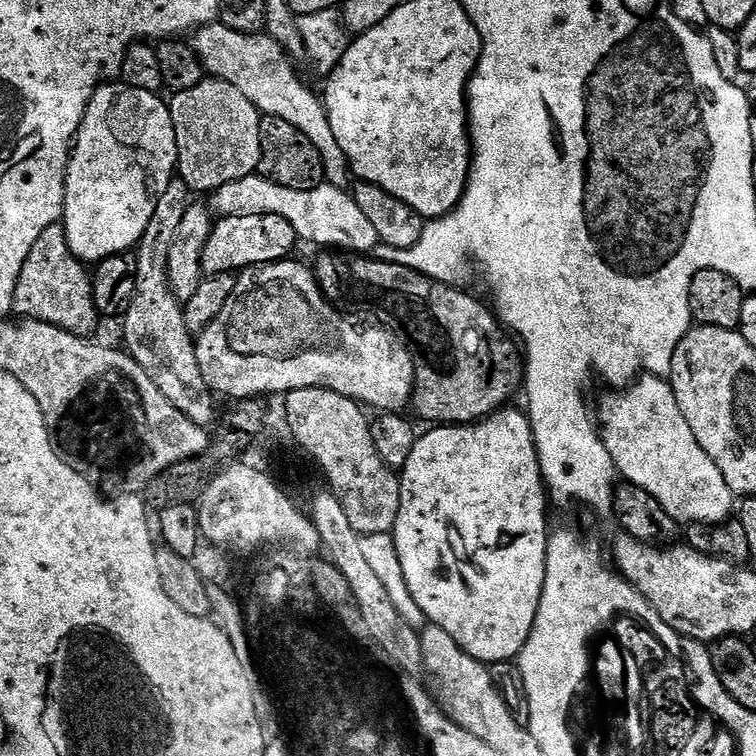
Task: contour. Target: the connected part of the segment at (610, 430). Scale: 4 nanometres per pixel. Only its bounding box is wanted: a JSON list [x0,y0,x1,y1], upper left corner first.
[598,374,734,526]

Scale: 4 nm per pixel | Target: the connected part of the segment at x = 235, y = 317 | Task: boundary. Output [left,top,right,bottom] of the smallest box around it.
[195,258,416,413]

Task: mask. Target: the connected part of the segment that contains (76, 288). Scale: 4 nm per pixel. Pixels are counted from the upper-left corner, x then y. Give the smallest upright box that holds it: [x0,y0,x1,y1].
[12,223,101,338]

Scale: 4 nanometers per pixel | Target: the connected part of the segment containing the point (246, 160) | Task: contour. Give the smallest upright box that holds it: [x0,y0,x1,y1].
[170,77,262,194]

